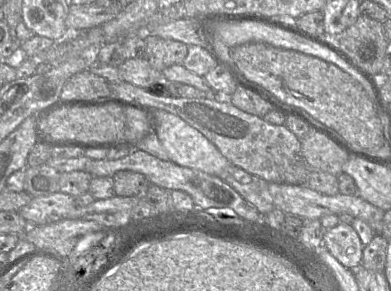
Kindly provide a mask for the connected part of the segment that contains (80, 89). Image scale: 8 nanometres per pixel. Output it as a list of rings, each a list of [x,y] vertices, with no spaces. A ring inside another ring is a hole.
[[[84,70],[66,81],[60,99],[56,101],[95,100],[111,96],[111,84],[106,79]]]

